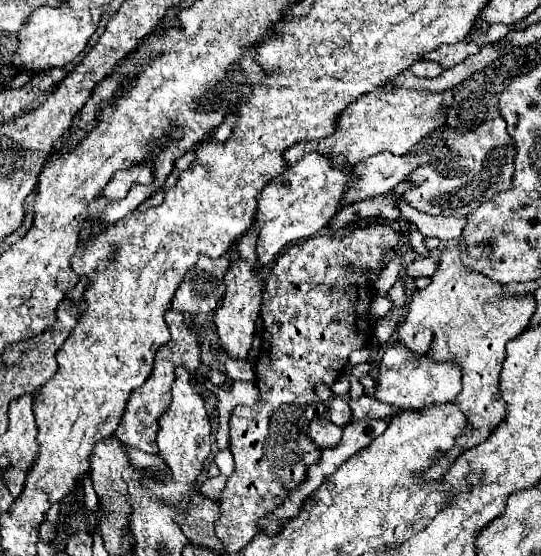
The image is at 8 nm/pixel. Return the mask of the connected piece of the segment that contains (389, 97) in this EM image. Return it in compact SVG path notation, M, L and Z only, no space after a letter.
M392 86L392 90L388 92L386 88L376 88L370 94L364 94L360 100L356 100L354 104L350 104L344 114L338 118L338 128L336 132L326 138L326 140L312 140L310 148L324 152L328 150L330 156L334 158L334 164L358 164L360 160L366 160L368 156L374 156L378 152L392 152L396 156L400 154L408 154L416 144L420 144L426 136L434 134L438 128L442 128L446 124L446 108L450 108L454 102L454 90L444 90L444 92L430 92L430 90L408 90L402 86Z

